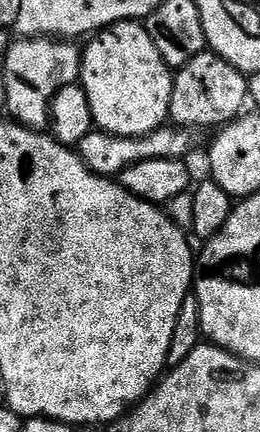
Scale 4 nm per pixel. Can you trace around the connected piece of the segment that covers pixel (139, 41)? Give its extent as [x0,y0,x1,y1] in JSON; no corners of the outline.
[81,21,173,137]

